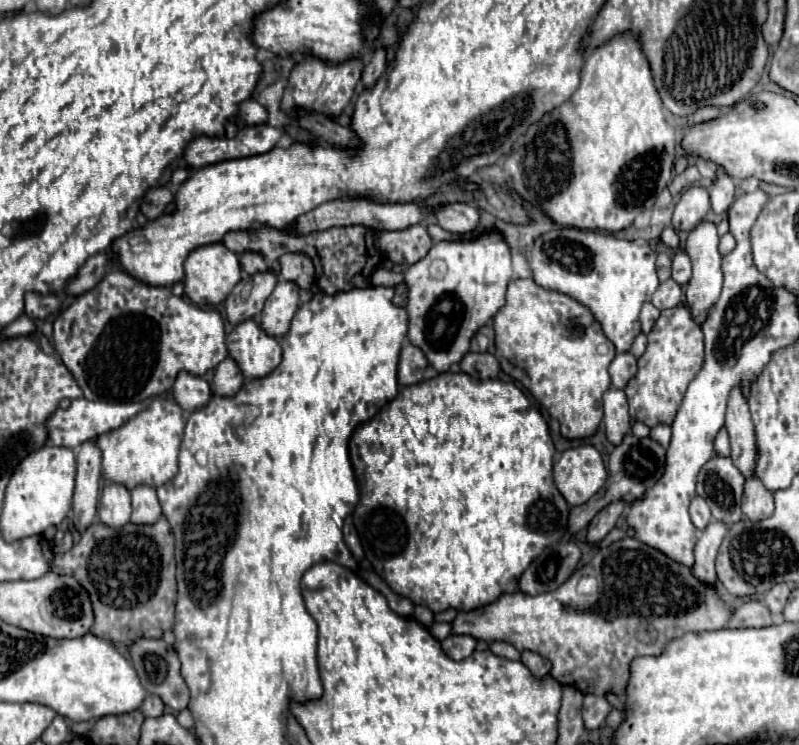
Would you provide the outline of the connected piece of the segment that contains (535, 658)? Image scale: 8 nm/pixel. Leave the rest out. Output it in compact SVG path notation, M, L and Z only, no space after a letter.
M523 650L521 652L521 662L529 668L529 672L537 678L537 680L543 680L549 672L551 672L551 662L541 658L537 652L531 652L531 650Z

